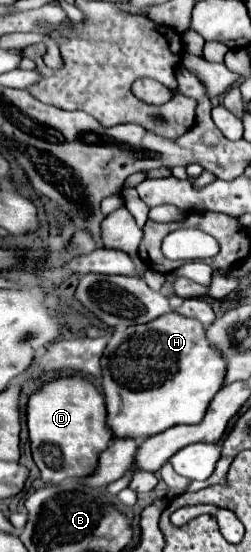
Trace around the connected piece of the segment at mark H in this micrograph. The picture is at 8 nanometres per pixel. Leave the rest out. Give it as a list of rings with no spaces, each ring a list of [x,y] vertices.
[[[167,313],[157,321],[145,325],[133,325],[123,331],[113,331],[113,337],[101,357],[103,369],[103,393],[107,403],[107,423],[111,425],[115,437],[145,439],[157,435],[173,425],[197,423],[205,417],[205,411],[223,387],[227,363],[223,353],[209,343],[205,337],[205,327],[195,319],[183,317],[179,313]]]

